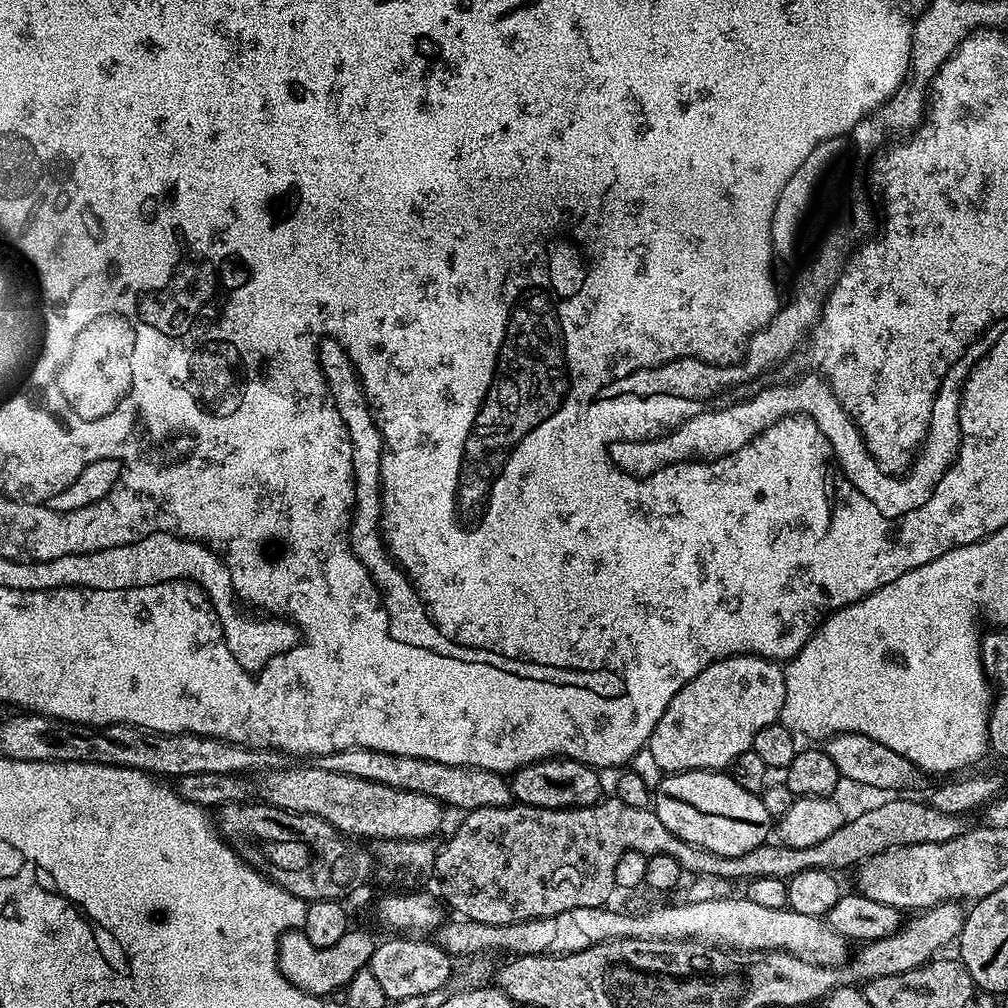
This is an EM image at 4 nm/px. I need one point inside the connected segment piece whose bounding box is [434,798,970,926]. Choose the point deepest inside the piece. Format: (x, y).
(508, 865)

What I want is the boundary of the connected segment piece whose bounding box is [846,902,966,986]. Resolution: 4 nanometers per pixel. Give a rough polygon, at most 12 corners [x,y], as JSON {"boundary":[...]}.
{"boundary":[[925,908],[847,961],[847,983],[929,963],[964,928],[966,908]]}

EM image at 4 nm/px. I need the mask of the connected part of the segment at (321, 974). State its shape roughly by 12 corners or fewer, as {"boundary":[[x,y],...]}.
{"boundary":[[350,928],[334,946],[303,929],[280,936],[276,960],[292,985],[326,998],[367,967],[375,945]]}

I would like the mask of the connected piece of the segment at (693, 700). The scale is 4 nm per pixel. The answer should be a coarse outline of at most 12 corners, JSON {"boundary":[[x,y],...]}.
{"boundary":[[727,656],[646,746],[666,774],[724,770],[779,721],[783,667]]}

